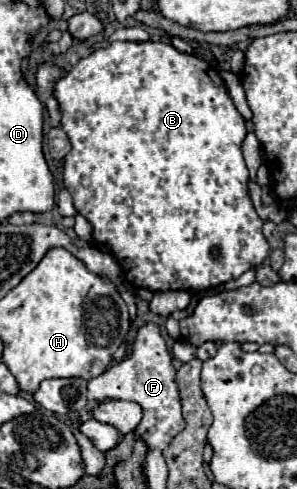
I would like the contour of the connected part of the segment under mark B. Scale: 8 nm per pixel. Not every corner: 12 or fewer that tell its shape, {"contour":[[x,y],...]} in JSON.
{"contour":[[114,41],[54,91],[132,287],[270,255],[216,69]]}

